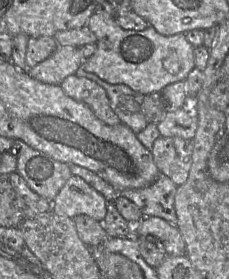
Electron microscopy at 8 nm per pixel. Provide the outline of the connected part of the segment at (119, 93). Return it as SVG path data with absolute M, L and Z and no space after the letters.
M82 66L77 70L76 75L88 78L103 87L121 123L131 128L136 134L148 125L149 122L141 109L142 93L134 91L126 84L109 84L97 75L86 72Z

